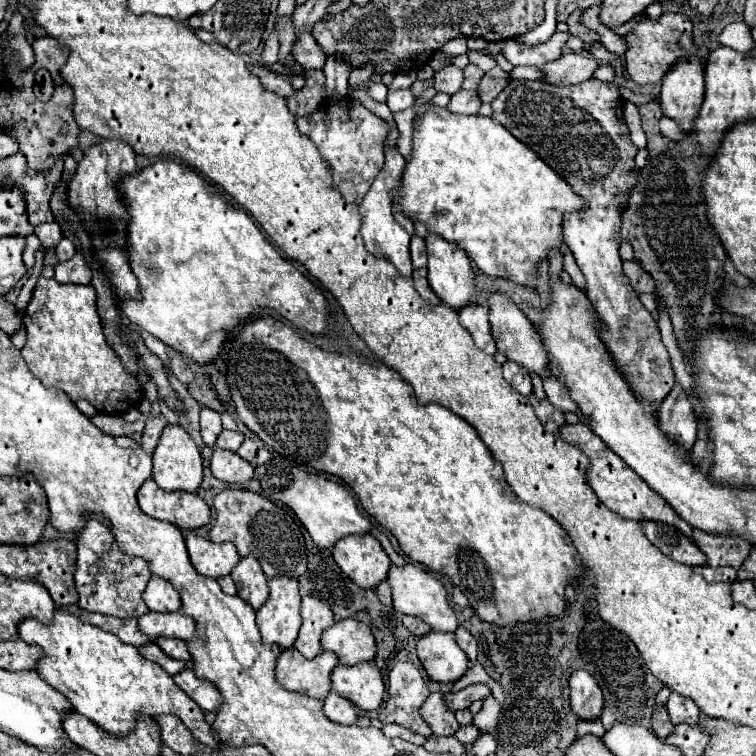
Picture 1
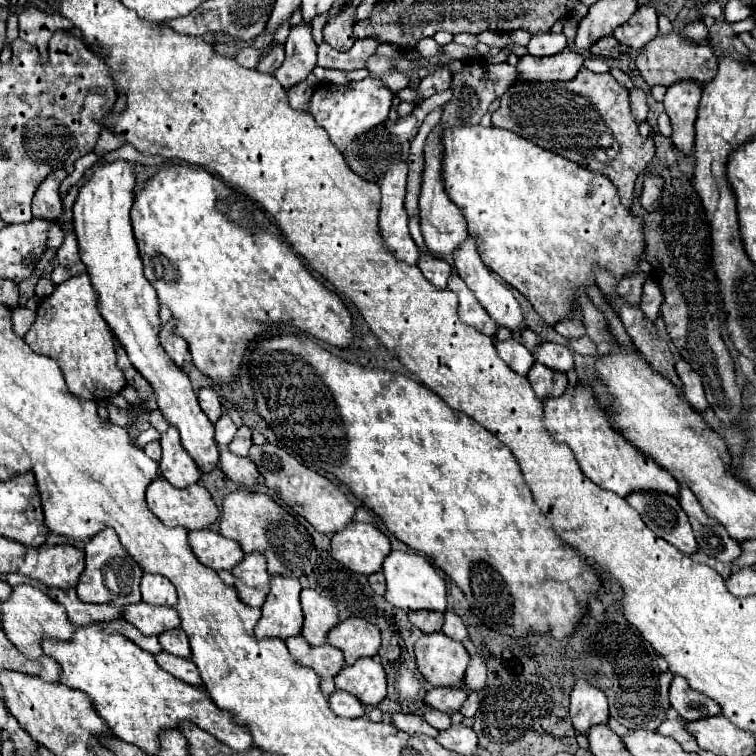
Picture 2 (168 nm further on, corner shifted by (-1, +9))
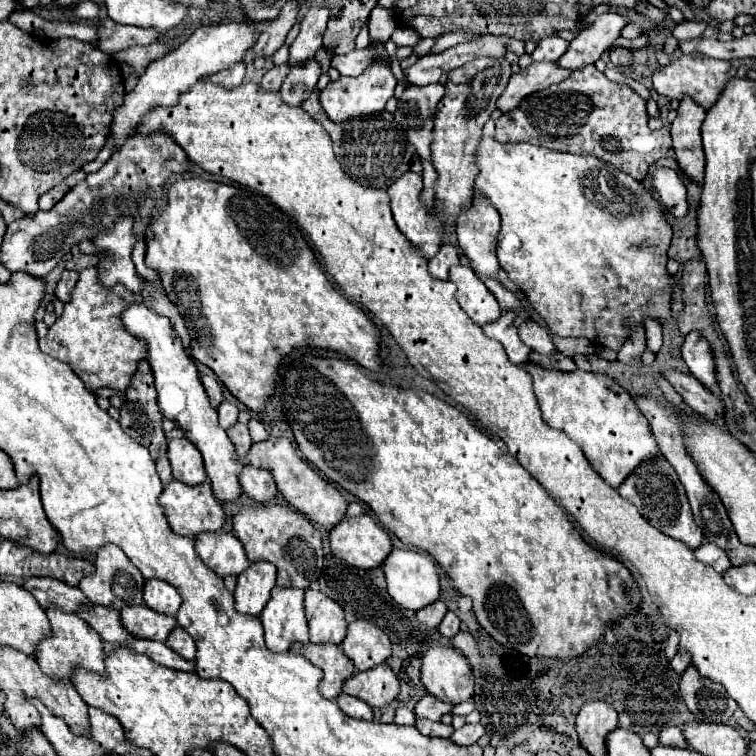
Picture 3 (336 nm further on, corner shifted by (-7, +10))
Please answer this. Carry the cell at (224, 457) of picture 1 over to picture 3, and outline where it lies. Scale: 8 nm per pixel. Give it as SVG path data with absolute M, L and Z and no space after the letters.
M245 464L243 470L239 472L239 484L241 484L243 492L257 502L267 502L277 492L271 472L251 466L251 464Z

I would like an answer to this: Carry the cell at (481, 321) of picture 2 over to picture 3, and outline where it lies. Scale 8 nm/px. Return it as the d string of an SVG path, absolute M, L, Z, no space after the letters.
M453 266L449 270L449 280L457 286L457 302L467 312L467 316L479 324L491 324L501 316L501 308L487 286L473 274L469 266Z

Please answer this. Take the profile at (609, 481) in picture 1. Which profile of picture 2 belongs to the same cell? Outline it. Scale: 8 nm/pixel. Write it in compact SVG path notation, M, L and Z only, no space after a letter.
M575 385L561 397L543 399L541 405L545 429L553 435L555 441L571 447L581 471L601 489L613 491L621 497L627 497L631 491L639 489L657 489L679 497L679 483L671 477L671 473L659 467L659 463L655 463L649 455L643 455L633 443L627 443L627 439L623 439L623 435L611 427L607 411L599 407L589 387Z

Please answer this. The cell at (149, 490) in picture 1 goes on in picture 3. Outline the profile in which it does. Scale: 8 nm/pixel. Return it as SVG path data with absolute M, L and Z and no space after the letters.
M171 480L163 488L163 492L159 496L159 504L165 510L165 516L167 516L167 522L169 522L171 530L175 534L181 534L181 536L197 536L201 532L215 532L225 522L223 506L213 496L213 490L211 490L209 482L197 484L197 486L187 486L179 480Z

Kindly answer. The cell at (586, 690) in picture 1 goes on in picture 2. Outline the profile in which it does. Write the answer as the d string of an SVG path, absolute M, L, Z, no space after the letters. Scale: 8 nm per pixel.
M585 679L577 681L573 693L571 693L571 711L569 711L573 727L587 735L589 727L607 723L609 709L607 709L607 697L601 689L589 685Z

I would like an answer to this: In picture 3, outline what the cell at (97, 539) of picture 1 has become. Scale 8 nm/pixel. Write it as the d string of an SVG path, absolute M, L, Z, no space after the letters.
M105 544L95 558L95 572L85 576L79 582L81 592L93 602L93 604L101 604L107 608L115 608L115 610L123 610L125 606L131 604L143 604L143 584L145 578L139 572L139 568L135 564L131 564L131 560L125 556L125 552L117 546L117 544Z

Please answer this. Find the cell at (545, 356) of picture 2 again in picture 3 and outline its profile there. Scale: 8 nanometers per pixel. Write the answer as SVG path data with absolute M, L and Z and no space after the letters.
M533 320L521 324L521 328L519 328L519 338L521 338L531 350L535 350L535 352L539 352L539 354L555 354L555 352L557 352L555 344L553 344L553 340L551 340L551 336L549 336L549 332L547 332L543 326L539 326L537 322L533 322Z

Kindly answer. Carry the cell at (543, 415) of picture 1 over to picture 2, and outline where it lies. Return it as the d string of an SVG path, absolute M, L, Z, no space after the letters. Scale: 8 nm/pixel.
M539 361L533 363L531 371L527 373L527 379L539 399L545 399L549 395L559 397L567 389L567 375L559 375L559 371L551 371Z

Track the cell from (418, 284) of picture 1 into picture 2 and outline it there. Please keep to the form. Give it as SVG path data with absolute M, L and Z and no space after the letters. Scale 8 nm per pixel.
M423 253L419 257L417 267L427 277L427 281L433 283L437 289L447 287L447 279L451 275L451 265L445 259L435 259L435 255L431 255L431 253Z

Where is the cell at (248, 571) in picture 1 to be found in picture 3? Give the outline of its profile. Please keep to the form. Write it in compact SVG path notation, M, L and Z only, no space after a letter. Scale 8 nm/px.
M267 560L251 562L245 572L237 576L235 588L235 608L241 614L259 616L271 598L271 588L275 586L277 568Z

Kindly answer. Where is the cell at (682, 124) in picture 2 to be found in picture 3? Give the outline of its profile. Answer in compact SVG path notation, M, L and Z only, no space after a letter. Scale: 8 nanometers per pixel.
M683 98L677 108L677 118L671 124L671 136L673 136L673 150L675 158L681 166L681 170L701 182L703 180L703 168L705 168L705 156L701 146L701 122L705 118L705 108L693 102L693 98Z

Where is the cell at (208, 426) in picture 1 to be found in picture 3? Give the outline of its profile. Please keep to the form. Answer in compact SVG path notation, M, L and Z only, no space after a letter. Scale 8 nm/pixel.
M203 376L203 378L201 378L201 382L203 382L205 392L207 392L209 400L211 400L211 406L217 410L217 408L219 408L219 404L223 402L223 390L221 390L219 382L217 382L213 376Z

